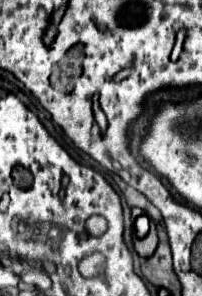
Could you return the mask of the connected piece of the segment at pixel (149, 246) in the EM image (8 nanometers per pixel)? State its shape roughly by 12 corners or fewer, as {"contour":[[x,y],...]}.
{"contour":[[155,226],[147,238],[135,240],[135,252],[143,258],[157,248]]}

